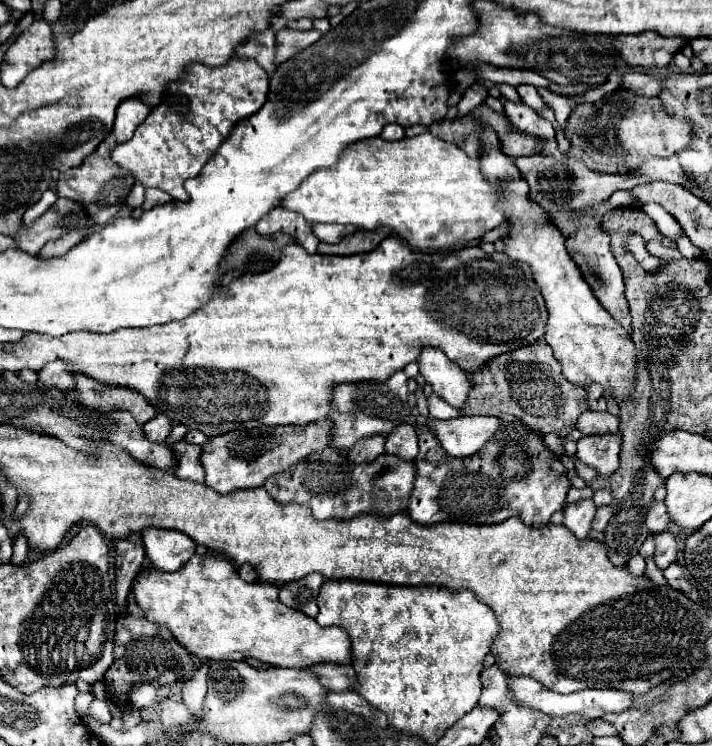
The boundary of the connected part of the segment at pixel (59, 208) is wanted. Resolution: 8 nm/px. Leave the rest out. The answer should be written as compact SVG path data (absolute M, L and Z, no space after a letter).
M59 197L57 203L53 207L47 209L47 213L43 213L31 229L21 227L21 231L15 235L19 249L29 253L29 255L37 255L37 251L51 239L59 239L69 231L77 231L83 229L85 233L91 233L95 227L95 223L91 221L89 213L85 211L85 207L77 201L71 199L63 199Z

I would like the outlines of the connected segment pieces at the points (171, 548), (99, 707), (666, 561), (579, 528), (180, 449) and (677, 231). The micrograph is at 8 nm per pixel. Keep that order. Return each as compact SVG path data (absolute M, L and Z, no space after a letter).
M143 529L143 547L147 559L155 569L177 571L195 553L195 541L185 533L173 533L167 529Z
M95 699L89 707L89 715L107 723L111 719L111 713L109 713L109 707L107 707L107 701L101 701L101 699Z
M665 531L665 533L657 533L655 535L655 555L653 561L657 563L659 569L667 569L675 559L677 559L677 541L675 537Z
M581 499L577 503L567 505L565 511L565 521L563 525L575 533L577 539L587 539L589 531L591 531L591 523L595 517L595 503L593 499Z
M179 441L175 445L175 453L177 453L175 475L179 479L189 479L189 481L203 483L203 467L199 463L199 447L189 445L185 441Z
M647 203L644 204L642 210L655 221L655 225L657 225L657 229L665 235L665 237L677 237L677 235L681 235L683 231L681 231L681 227L679 227L679 223L661 207L661 205L657 205L655 203Z

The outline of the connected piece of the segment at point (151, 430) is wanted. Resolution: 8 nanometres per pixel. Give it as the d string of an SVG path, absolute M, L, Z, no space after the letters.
M157 415L157 417L153 417L151 421L147 421L143 425L143 431L145 431L145 435L147 435L149 441L163 443L167 439L169 431L171 431L171 421L169 421L167 415Z

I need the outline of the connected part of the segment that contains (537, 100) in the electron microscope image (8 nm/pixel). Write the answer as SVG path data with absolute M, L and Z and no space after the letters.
M519 85L519 87L517 87L517 93L519 93L519 97L523 99L525 105L529 105L529 107L533 107L533 109L541 109L541 107L543 107L543 99L539 97L539 93L537 93L535 87Z

